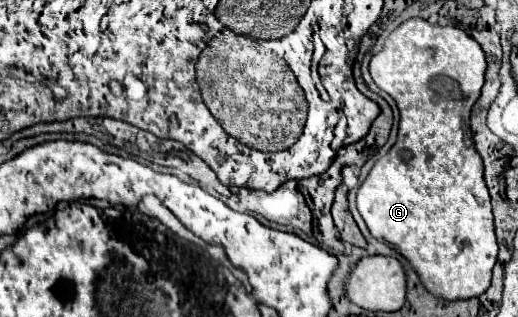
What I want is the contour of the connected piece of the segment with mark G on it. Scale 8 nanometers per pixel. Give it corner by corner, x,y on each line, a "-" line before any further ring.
420,18
406,20
392,30
384,42
384,50
374,54
370,62
372,80
396,100
402,118
396,144
374,164
368,178
358,188
358,212
370,234
400,250
418,272
424,288
444,300
462,300
484,294
484,290
490,288
492,268
498,256
490,194
482,176
484,166
474,148
472,132
468,130
470,108
480,96
484,72
486,58
476,40
460,28
432,26

